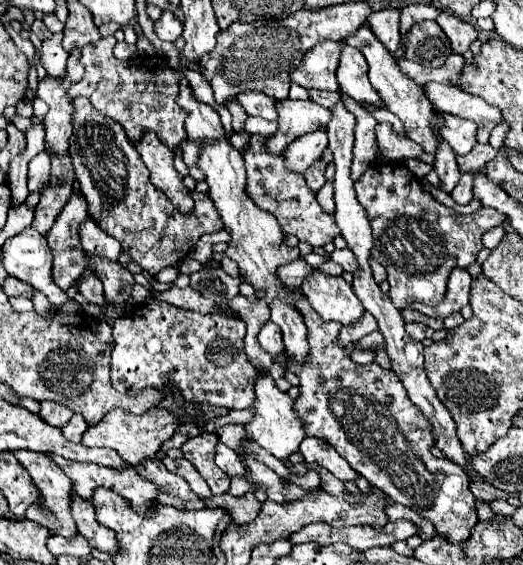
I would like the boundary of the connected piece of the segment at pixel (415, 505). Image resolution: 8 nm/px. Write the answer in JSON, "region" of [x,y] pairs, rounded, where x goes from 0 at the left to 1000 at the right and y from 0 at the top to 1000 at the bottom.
{"region":[[[585,527],[566,535],[566,545],[574,549],[581,573],[589,577],[589,609],[593,627],[581,648],[566,648],[551,627],[535,627],[528,641],[535,641],[547,655],[562,658],[574,669],[574,697],[562,708],[566,736],[581,747],[581,761],[589,761],[585,772],[604,772],[623,779],[665,821],[692,839],[707,857],[734,867],[753,888],[765,888],[792,906],[799,906],[811,920],[826,924],[834,935],[834,945],[845,952],[857,952],[857,959],[891,959],[902,931],[914,924],[910,906],[910,881],[899,871],[899,846],[887,839],[880,825],[853,811],[826,807],[822,793],[830,789],[826,754],[822,747],[803,733],[803,726],[788,715],[780,704],[780,694],[772,690],[765,669],[723,644],[677,644],[658,616],[646,616],[642,595],[654,577],[642,570],[623,570],[589,542]]]}

